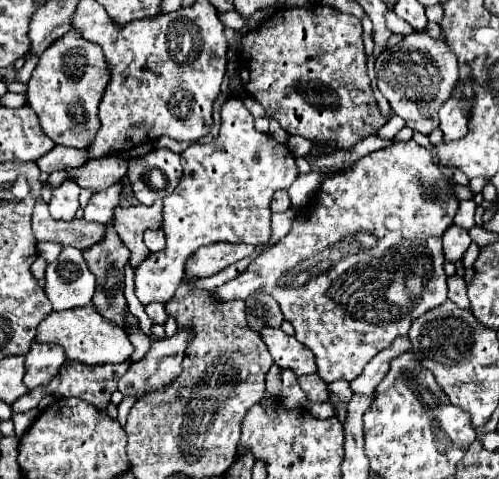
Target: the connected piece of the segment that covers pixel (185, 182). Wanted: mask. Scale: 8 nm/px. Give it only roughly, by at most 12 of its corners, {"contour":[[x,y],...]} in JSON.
{"contour":[[240,97],[218,137],[182,153],[166,247],[134,269],[166,303],[202,245],[270,239],[270,201],[294,155],[254,129]]}

